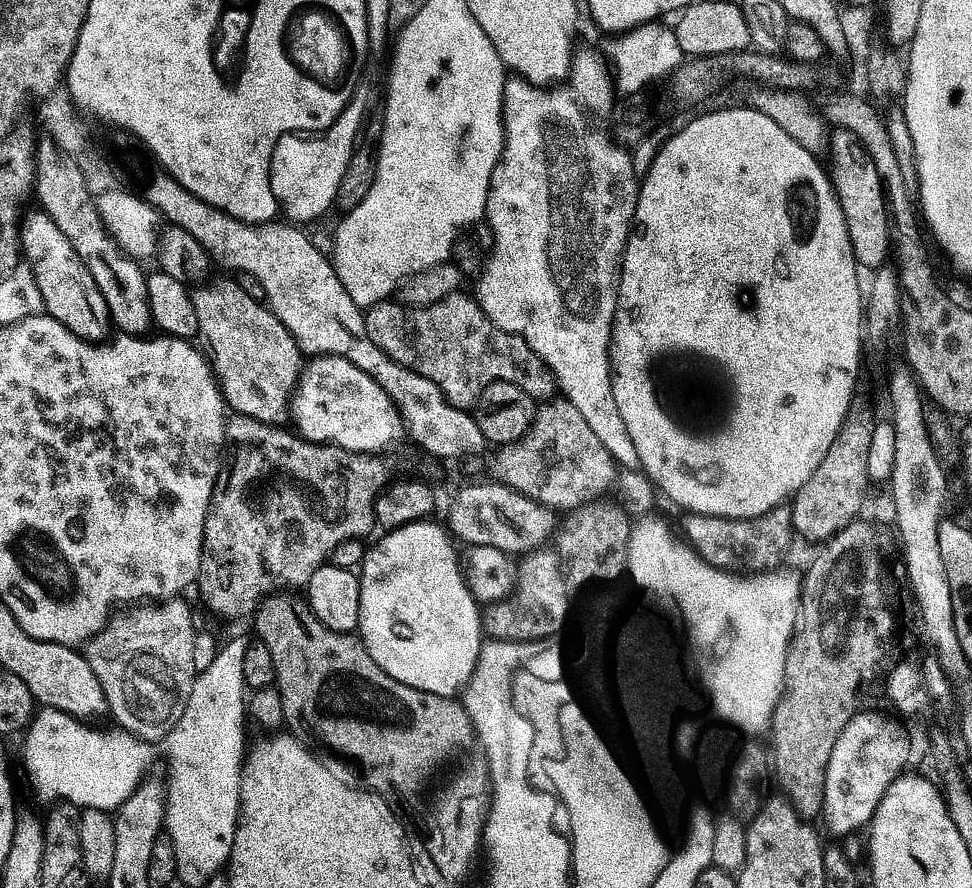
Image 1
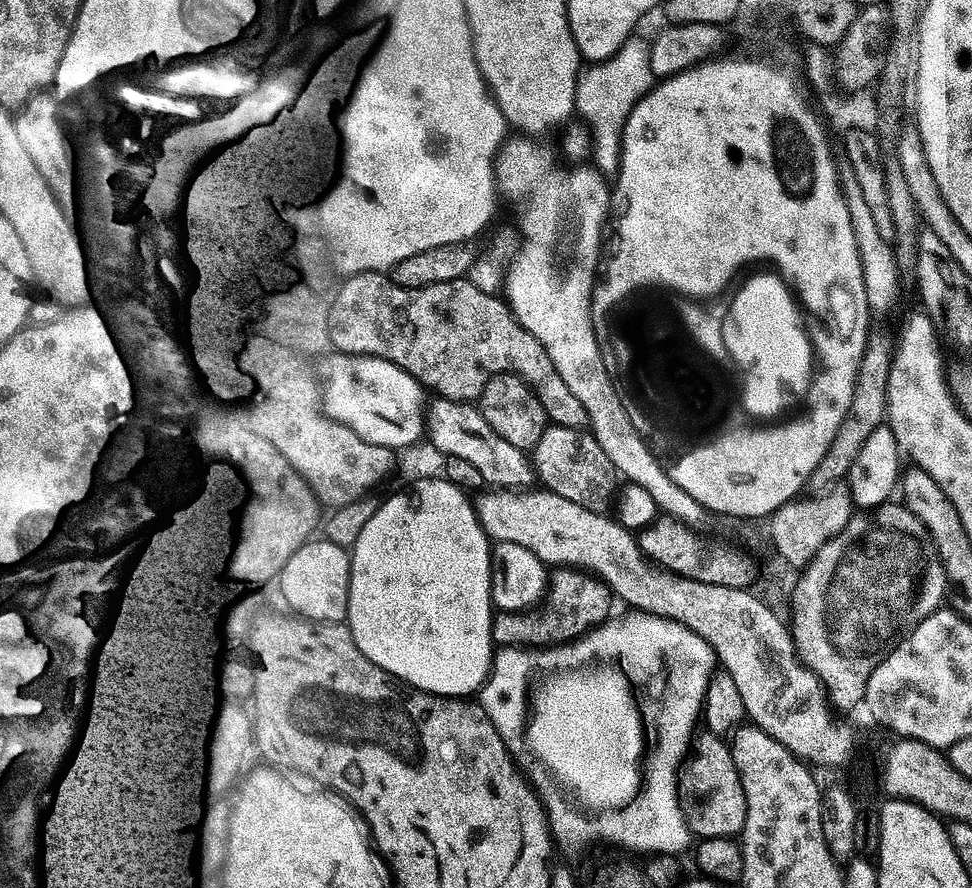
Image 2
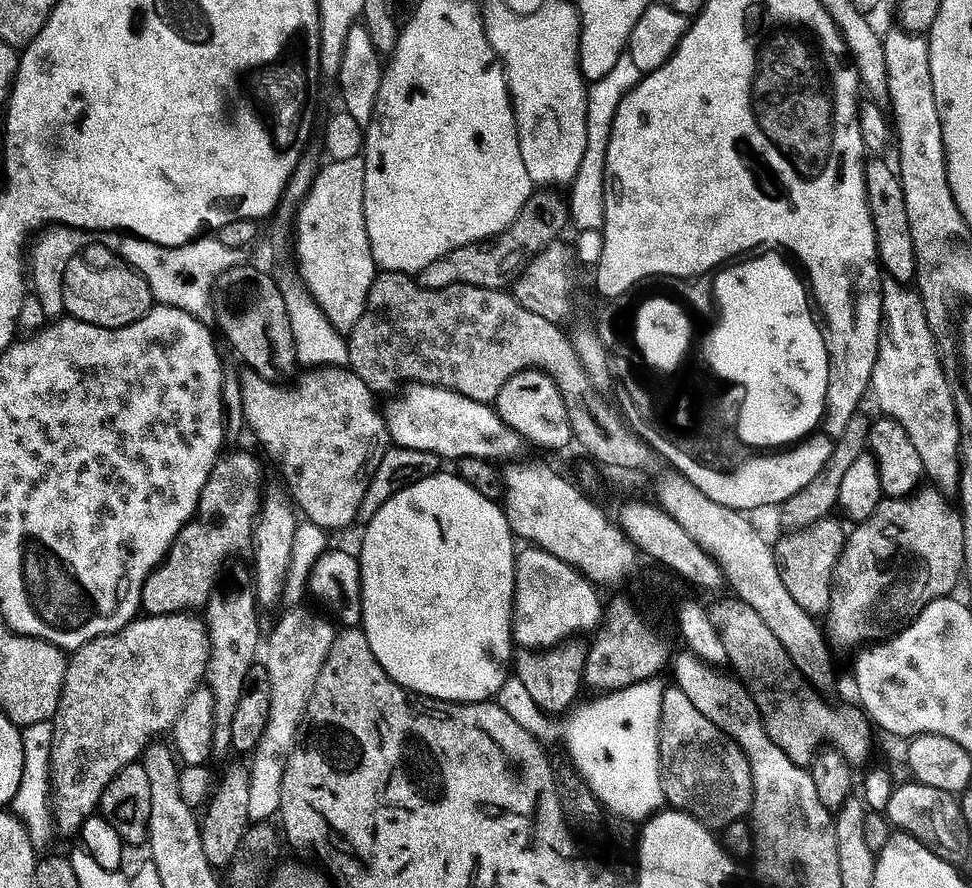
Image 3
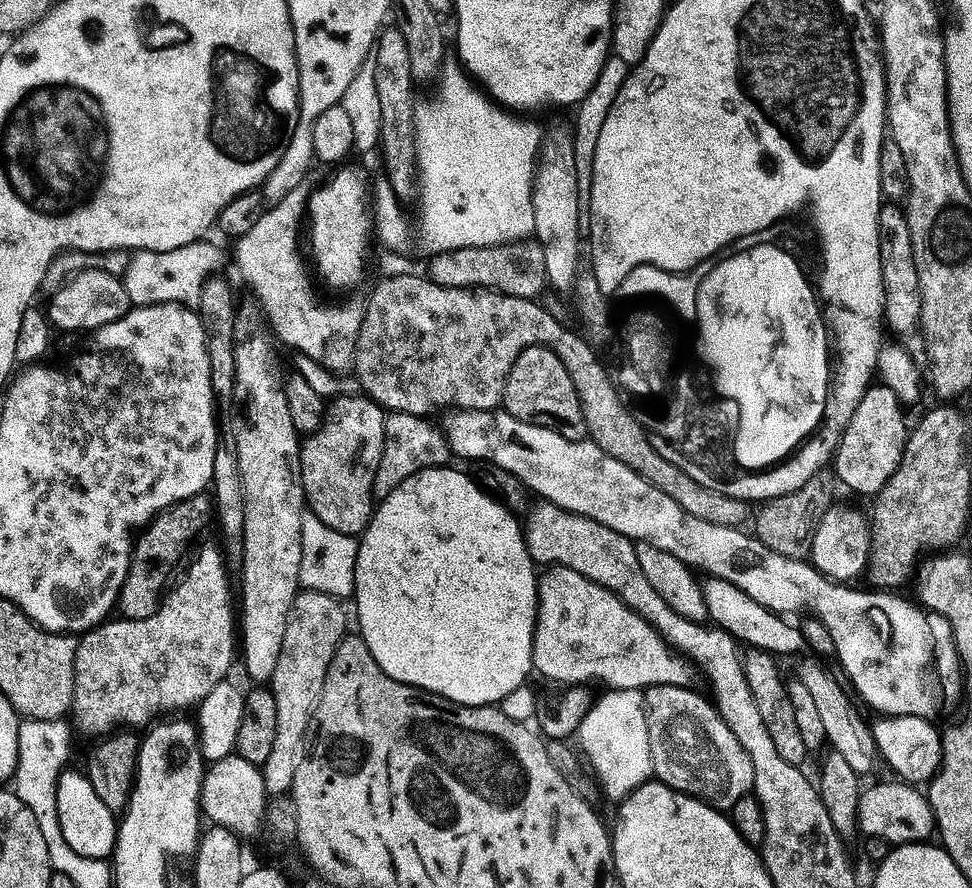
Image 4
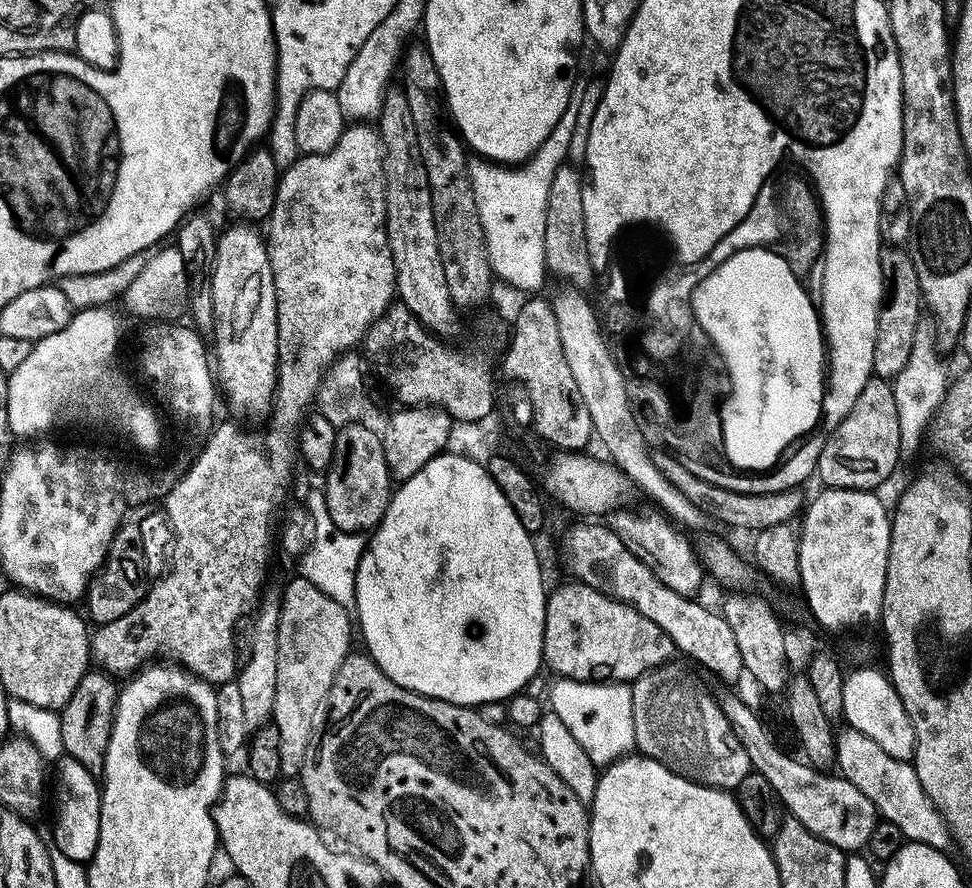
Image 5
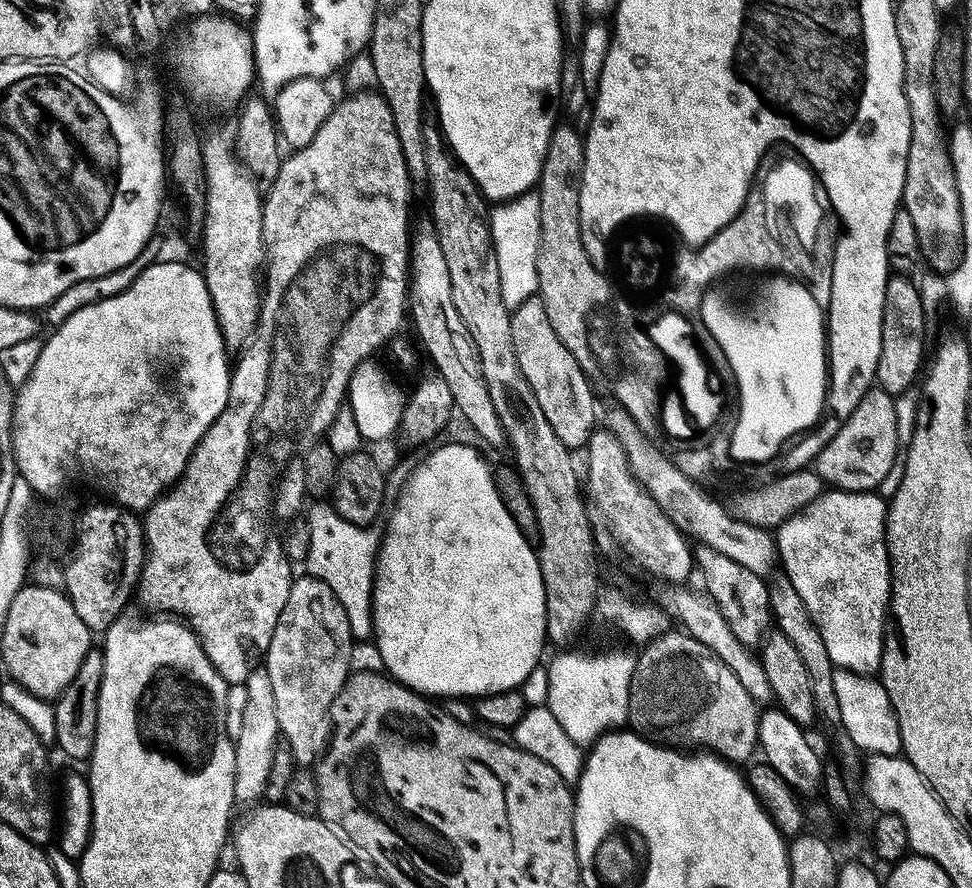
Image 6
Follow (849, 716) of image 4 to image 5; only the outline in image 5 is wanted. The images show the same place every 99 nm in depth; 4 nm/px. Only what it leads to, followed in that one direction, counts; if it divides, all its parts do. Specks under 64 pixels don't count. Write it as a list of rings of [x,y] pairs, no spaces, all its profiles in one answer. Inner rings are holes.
[[[849,727],[837,735],[836,753],[841,777],[864,792],[875,804],[879,815],[887,823],[900,828],[905,841],[928,845],[943,852],[951,849],[949,828],[922,788],[913,763],[890,757],[878,742],[871,741],[860,731]]]

